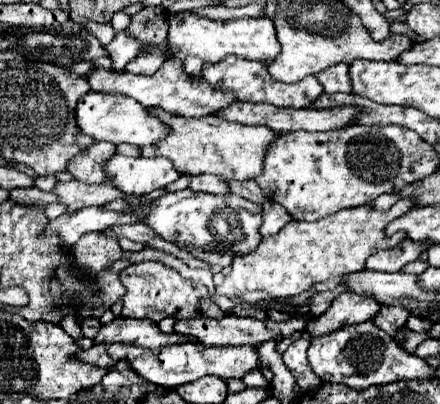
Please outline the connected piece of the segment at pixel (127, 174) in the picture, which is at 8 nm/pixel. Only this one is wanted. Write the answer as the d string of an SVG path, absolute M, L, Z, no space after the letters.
M122 154L108 160L106 172L114 186L132 196L148 194L180 178L180 172L168 158L126 158Z

